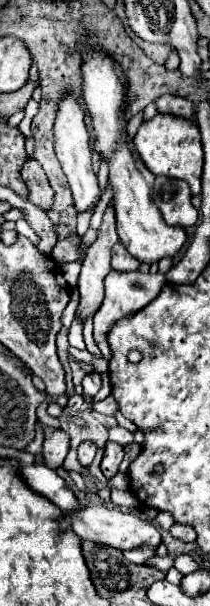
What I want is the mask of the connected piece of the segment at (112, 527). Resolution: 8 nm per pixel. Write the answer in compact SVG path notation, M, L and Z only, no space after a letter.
M103 504L85 506L79 512L65 516L65 520L61 522L61 528L65 530L69 526L73 528L73 532L81 540L91 540L91 542L113 546L113 548L119 548L119 550L133 550L133 548L141 548L141 546L157 548L161 544L161 534L151 522L145 522L139 516L133 516L133 514L125 514L117 508L107 508Z

